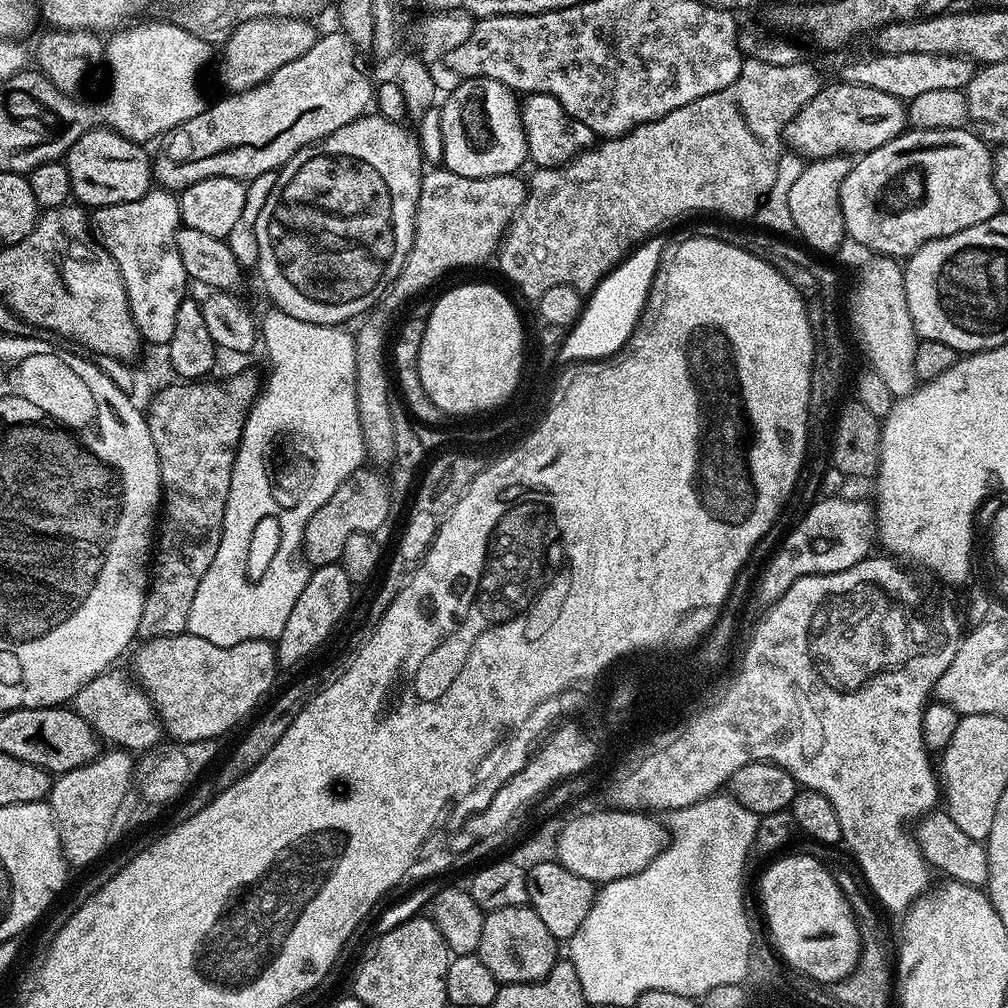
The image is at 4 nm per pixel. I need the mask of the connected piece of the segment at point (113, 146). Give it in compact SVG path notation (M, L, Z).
M91 128L82 134L82 138L71 141L66 163L70 170L73 197L92 210L134 202L147 194L154 184L149 149L109 128Z

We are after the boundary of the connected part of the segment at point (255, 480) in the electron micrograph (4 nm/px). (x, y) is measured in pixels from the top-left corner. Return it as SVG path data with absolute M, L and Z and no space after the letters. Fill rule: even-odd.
M279 310L271 311L265 314L264 320L262 316L258 328L262 333L262 348L264 344L272 369L244 419L244 429L230 474L230 494L226 498L218 554L214 554L214 562L210 562L210 570L202 574L198 594L194 594L194 602L190 602L187 635L206 638L206 642L214 642L214 646L238 646L238 642L247 640L279 640L282 629L286 627L286 618L290 618L290 610L294 610L294 602L298 602L298 594L302 594L310 575L309 569L302 563L306 526L312 515L328 501L330 494L334 494L334 490L338 490L338 486L342 486L342 482L346 482L346 478L359 470L366 460L358 402L355 401L353 333L344 332L348 330L340 326L311 324L290 318L290 314ZM304 412L312 413L310 431L318 461L314 465L318 482L310 494L298 494L295 510L281 510L274 495L278 484L270 480L274 474L271 458L280 460L288 452L286 434L290 434L290 427L297 421L296 416Z

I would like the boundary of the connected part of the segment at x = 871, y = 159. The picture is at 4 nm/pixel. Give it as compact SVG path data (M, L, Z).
M917 128L915 130L906 130L901 136L896 136L890 142L886 142L886 146L878 146L878 150L870 150L863 153L853 163L850 174L846 174L840 191L840 217L844 223L847 239L849 241L853 240L856 244L861 244L864 248L869 248L869 253L877 256L907 258L917 252L926 242L937 240L950 234L958 234L958 230L966 230L970 226L978 226L978 222L986 222L990 217L997 215L1001 211L1000 199L996 194L994 178L992 177L993 155L993 149L975 131L968 128L951 128L950 130Z

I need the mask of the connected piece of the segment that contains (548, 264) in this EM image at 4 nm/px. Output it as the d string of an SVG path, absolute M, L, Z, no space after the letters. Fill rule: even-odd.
M751 58L745 59L742 70L730 86L718 90L714 94L706 94L706 98L698 98L686 106L678 106L678 110L670 110L657 120L651 120L645 124L640 124L637 128L632 128L626 134L604 138L595 146L586 148L584 151L568 161L561 164L559 168L536 168L533 171L532 181L527 181L526 187L528 197L524 199L524 205L520 207L520 212L513 218L508 226L508 231L504 233L498 249L498 261L500 268L504 271L504 276L521 292L524 296L537 298L546 293L552 286L570 286L581 294L591 294L599 286L604 277L612 271L616 265L637 245L647 240L653 234L659 233L659 228L663 224L668 224L671 220L676 220L679 216L688 216L691 212L704 212L700 214L712 214L717 212L717 217L727 218L732 222L744 222L747 218L755 217L756 209L760 207L762 201L770 194L770 186L774 186L774 178L778 174L778 162L782 155L782 141L786 126L818 94L822 87L822 80L816 77L816 72L805 62L797 62L790 66L770 66L761 60Z

